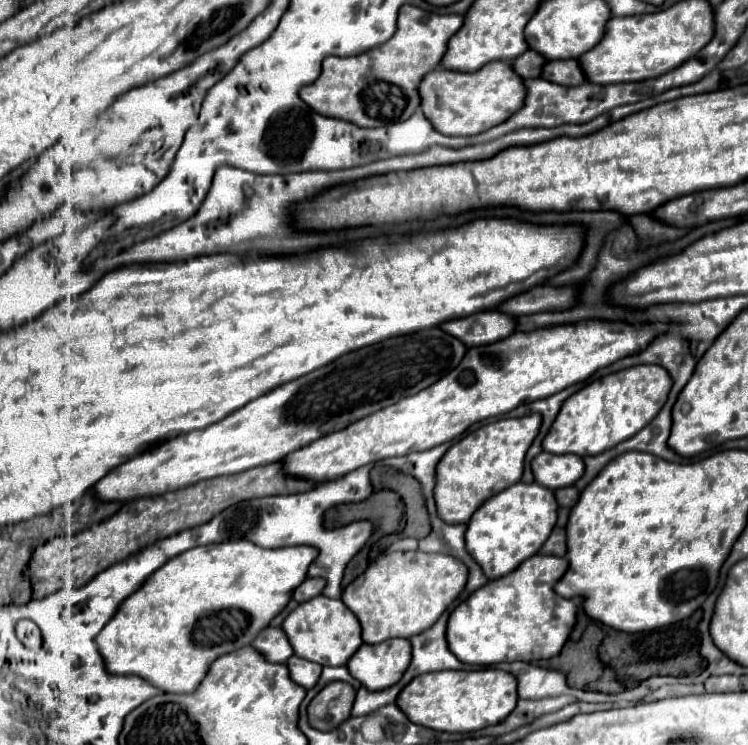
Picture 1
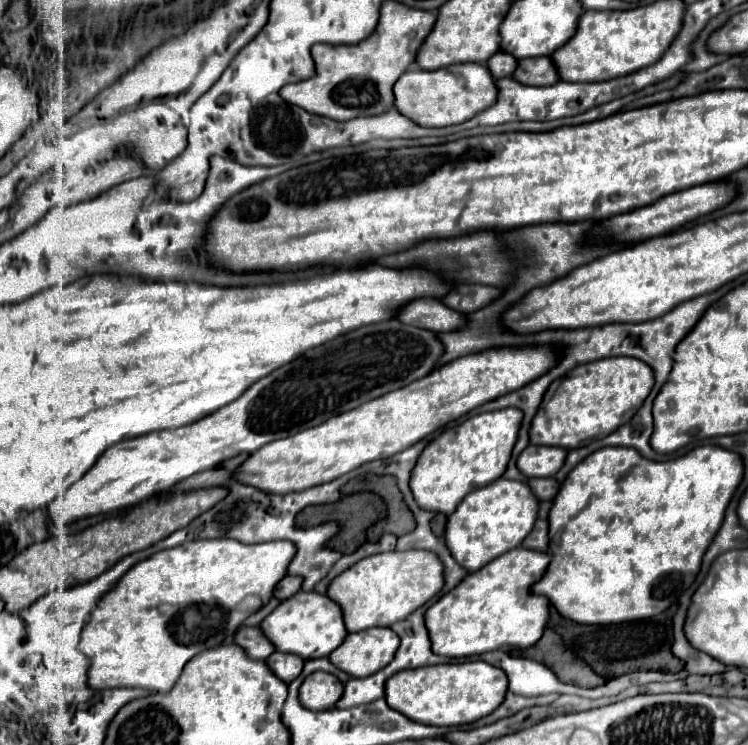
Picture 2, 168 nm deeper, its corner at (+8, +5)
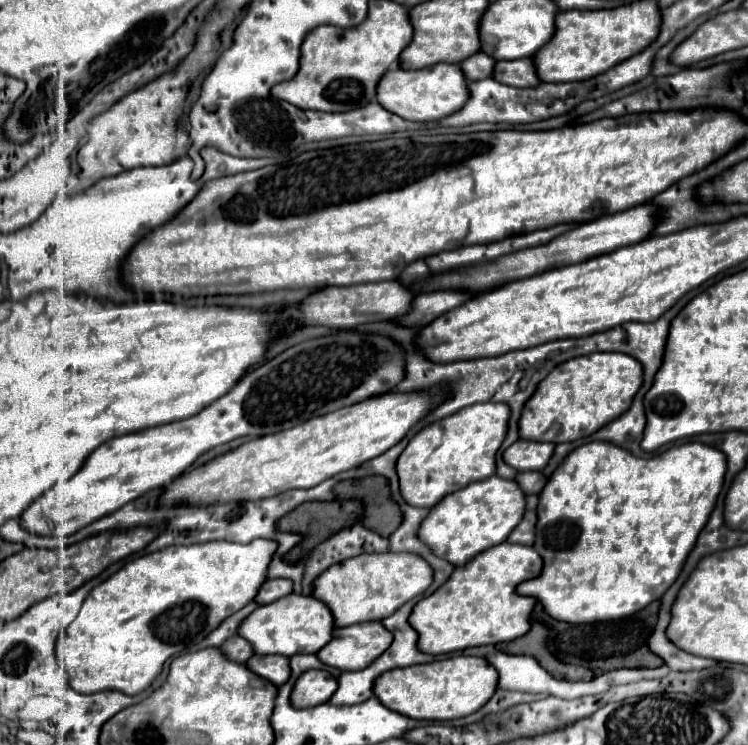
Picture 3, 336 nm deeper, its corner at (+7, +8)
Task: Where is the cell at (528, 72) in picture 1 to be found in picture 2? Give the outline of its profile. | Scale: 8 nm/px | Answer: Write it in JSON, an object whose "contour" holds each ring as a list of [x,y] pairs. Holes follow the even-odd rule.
{"contour":[[[496,52],[488,62],[486,68],[490,68],[490,74],[498,80],[502,76],[510,76],[516,68],[516,58],[506,54],[506,52]]]}

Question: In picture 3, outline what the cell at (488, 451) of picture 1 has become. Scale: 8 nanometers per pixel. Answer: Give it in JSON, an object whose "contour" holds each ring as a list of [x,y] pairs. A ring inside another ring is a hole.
{"contour":[[[483,403],[483,405],[471,405],[471,409],[463,409],[455,413],[453,417],[445,417],[443,421],[435,421],[433,425],[421,429],[405,447],[397,461],[397,473],[401,483],[403,499],[413,507],[435,507],[443,497],[449,493],[463,489],[469,483],[483,481],[491,475],[495,475],[495,455],[507,435],[507,423],[511,417],[511,409],[503,403]]]}

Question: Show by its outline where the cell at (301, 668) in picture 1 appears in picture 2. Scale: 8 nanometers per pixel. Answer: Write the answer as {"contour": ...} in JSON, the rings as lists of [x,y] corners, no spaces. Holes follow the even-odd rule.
{"contour":[[[272,652],[264,662],[286,684],[290,684],[304,668],[302,658],[298,658],[296,654],[284,654],[284,652]]]}

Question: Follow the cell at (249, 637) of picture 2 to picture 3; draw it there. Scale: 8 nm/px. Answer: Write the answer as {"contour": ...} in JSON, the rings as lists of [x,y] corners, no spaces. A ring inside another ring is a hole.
{"contour":[[[235,635],[231,639],[227,639],[223,645],[221,645],[223,653],[229,657],[229,659],[235,659],[237,663],[247,663],[249,657],[255,653],[251,643],[247,643],[243,637]]]}

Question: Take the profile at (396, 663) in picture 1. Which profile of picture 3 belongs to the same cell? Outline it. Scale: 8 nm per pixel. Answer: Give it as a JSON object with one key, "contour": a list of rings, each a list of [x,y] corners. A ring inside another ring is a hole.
{"contour":[[[379,621],[335,629],[335,641],[327,649],[319,651],[317,657],[331,667],[341,671],[365,669],[391,647],[391,631],[387,631]]]}

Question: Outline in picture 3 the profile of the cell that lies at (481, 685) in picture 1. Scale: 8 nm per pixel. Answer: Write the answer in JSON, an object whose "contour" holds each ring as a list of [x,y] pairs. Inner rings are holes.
{"contour":[[[451,657],[407,669],[391,669],[375,681],[375,697],[389,709],[395,709],[419,721],[451,721],[479,711],[497,691],[499,673],[481,657]]]}

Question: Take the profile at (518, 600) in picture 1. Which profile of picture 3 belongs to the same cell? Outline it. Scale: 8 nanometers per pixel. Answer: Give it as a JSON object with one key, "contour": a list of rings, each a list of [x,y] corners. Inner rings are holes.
{"contour":[[[515,543],[495,545],[495,549],[489,549],[487,553],[473,557],[473,561],[469,561],[463,567],[457,567],[455,573],[449,577],[449,581],[441,585],[433,595],[421,599],[411,613],[411,625],[419,629],[419,649],[431,655],[439,655],[439,653],[463,651],[467,647],[477,647],[477,645],[515,641],[523,637],[531,629],[529,621],[537,599],[519,595],[517,585],[537,577],[541,569],[543,569],[543,559],[533,547],[515,545]]]}

